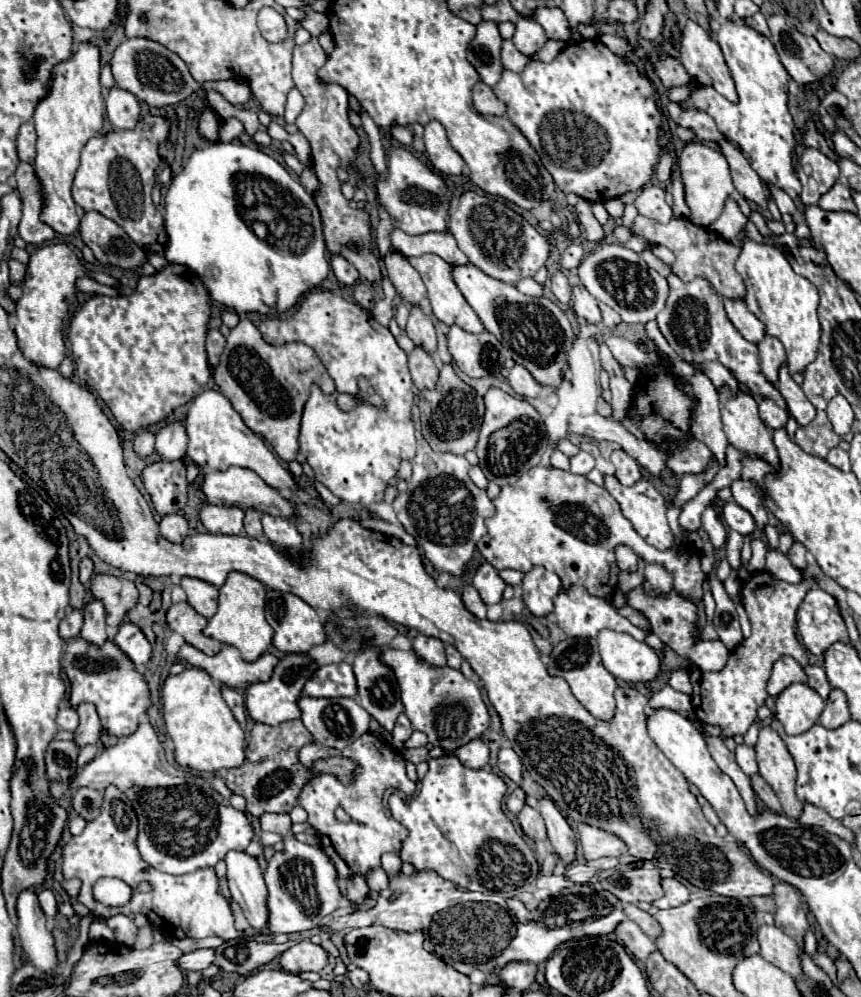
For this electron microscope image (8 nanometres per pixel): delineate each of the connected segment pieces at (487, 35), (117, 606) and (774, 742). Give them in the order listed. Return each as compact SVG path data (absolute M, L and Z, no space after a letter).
M482 21L476 25L476 37L468 49L468 61L476 67L482 81L490 87L500 81L500 75L504 71L500 63L500 45L502 37L498 33L496 21Z
M94 575L92 577L92 593L106 607L106 623L118 627L138 601L138 591L132 581L118 579L114 575Z
M764 727L760 731L758 743L756 743L756 757L758 757L758 767L760 775L764 781L774 789L778 795L784 813L792 819L800 817L800 811L804 803L796 799L796 767L790 751L784 747L784 741L776 731L770 727Z

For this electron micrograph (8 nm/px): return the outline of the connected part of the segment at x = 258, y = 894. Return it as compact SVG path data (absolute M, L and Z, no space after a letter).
M228 851L226 865L234 901L238 901L238 905L242 907L248 923L256 931L264 931L268 919L266 885L256 857L248 855L246 851Z

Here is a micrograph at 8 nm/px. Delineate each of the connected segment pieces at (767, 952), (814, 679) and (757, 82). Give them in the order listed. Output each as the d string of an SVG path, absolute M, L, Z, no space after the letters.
M762 925L758 929L758 941L760 941L760 955L766 961L780 967L784 973L788 973L796 981L804 979L802 959L800 959L802 951L792 937L784 935L778 927Z
M808 665L804 671L806 671L806 675L808 675L808 685L810 685L814 691L818 691L818 695L820 695L822 699L826 699L828 693L830 693L830 683L828 683L828 677L826 677L824 667Z
M728 19L720 25L720 47L726 57L726 65L732 73L738 91L738 105L714 91L712 87L698 85L696 93L684 101L684 107L694 107L706 111L718 125L718 129L736 143L742 153L750 157L752 169L768 183L778 185L788 195L800 195L800 181L794 175L792 167L792 149L796 145L794 139L794 121L788 113L788 73L778 59L778 53L772 41L758 33L746 19Z

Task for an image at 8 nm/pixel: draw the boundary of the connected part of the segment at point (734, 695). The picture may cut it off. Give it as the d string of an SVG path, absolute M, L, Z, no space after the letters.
M752 573L740 587L742 605L748 613L752 635L744 639L732 653L722 671L700 671L696 667L688 669L690 681L694 685L692 693L692 709L698 721L708 723L712 727L722 729L722 739L744 735L756 721L756 709L764 705L766 681L772 671L772 663L782 657L794 657L802 667L808 665L808 657L804 645L796 637L796 609L802 603L808 589L812 589L812 581L802 581L798 585L790 585L786 581L776 579L772 573Z

